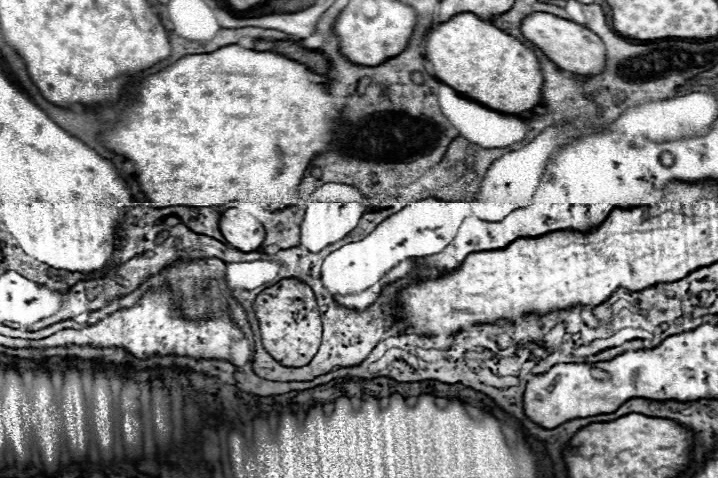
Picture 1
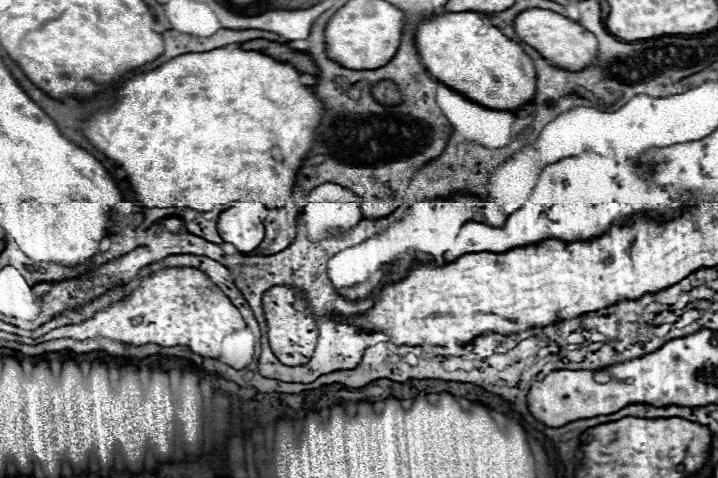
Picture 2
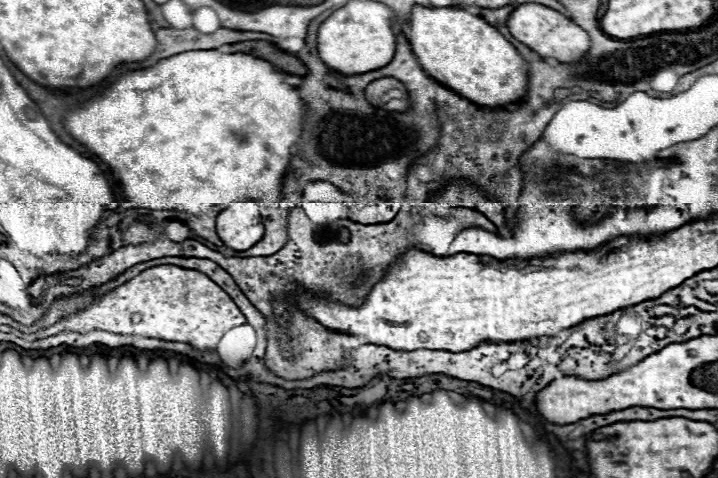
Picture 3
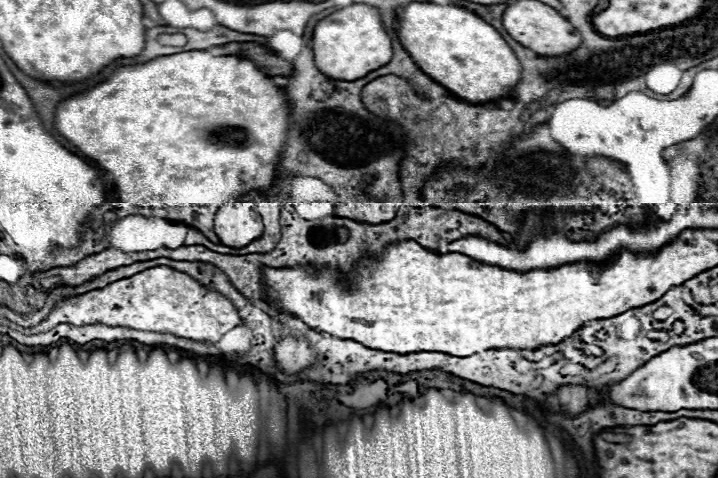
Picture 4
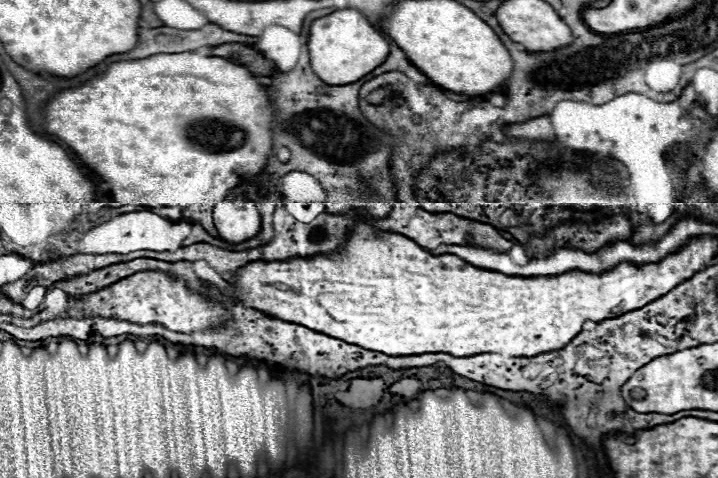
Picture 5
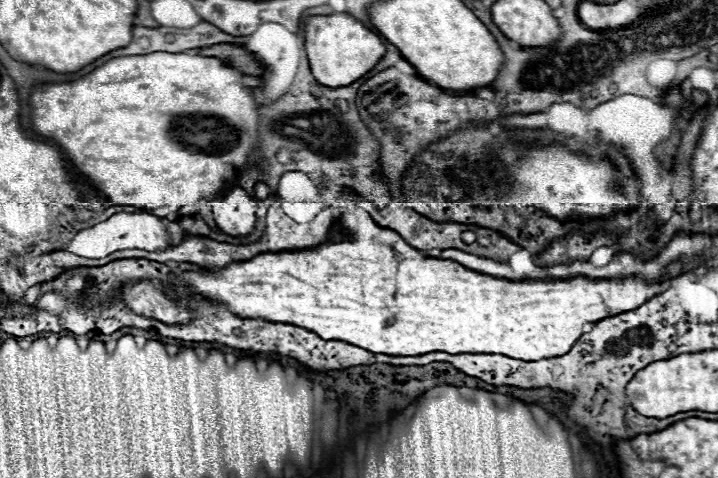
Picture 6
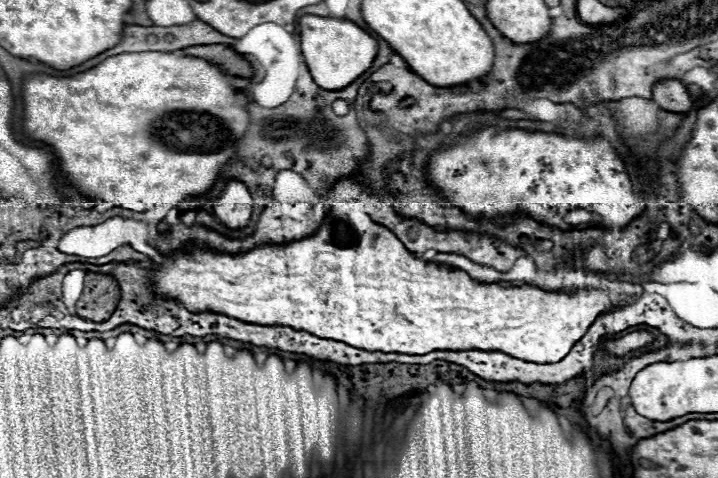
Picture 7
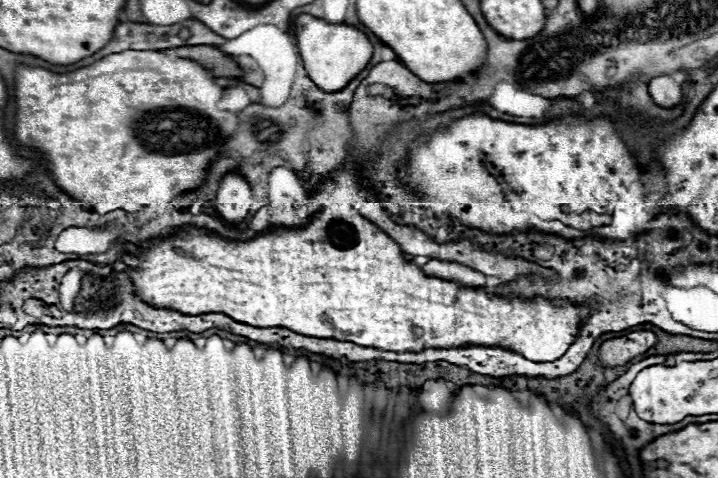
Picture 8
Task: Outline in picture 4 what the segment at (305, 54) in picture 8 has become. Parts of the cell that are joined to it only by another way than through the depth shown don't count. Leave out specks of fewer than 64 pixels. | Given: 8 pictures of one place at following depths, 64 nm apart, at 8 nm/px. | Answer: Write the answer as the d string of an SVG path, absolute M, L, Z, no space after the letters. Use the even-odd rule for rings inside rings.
M350 4L334 14L322 18L314 28L312 50L316 66L328 76L338 80L358 80L372 72L372 68L380 68L388 64L392 58L392 38L388 36L380 10L368 4Z

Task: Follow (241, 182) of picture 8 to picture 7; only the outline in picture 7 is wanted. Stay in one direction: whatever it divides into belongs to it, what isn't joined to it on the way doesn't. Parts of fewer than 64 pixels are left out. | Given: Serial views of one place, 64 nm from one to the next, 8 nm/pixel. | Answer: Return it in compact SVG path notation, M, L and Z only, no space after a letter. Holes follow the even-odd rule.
M230 180L220 196L220 200L212 202L216 218L230 230L246 228L252 218L254 202L250 198L248 188L242 182Z

